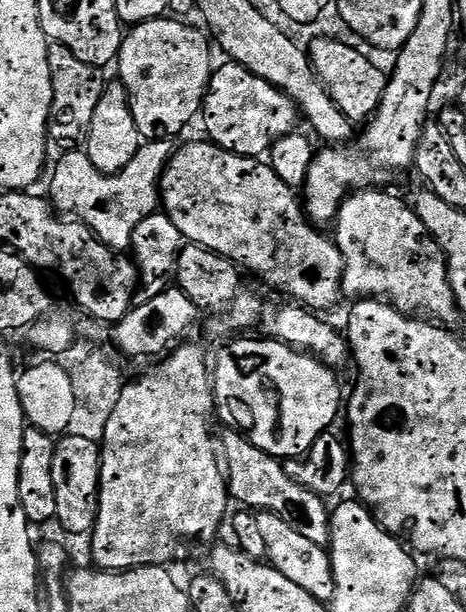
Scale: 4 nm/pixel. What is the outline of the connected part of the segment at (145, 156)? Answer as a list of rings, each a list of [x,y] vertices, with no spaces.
[[[145,141],[141,145],[139,152],[122,168],[117,174],[103,174],[90,160],[90,156],[80,148],[68,148],[64,155],[56,162],[56,167],[52,170],[52,183],[46,191],[53,207],[61,215],[69,219],[84,222],[106,244],[110,249],[117,252],[128,252],[132,249],[132,237],[134,228],[146,220],[146,216],[157,213],[161,205],[160,200],[160,178],[164,175],[164,168],[168,165],[169,158],[174,153],[174,146],[171,141],[150,142]]]

